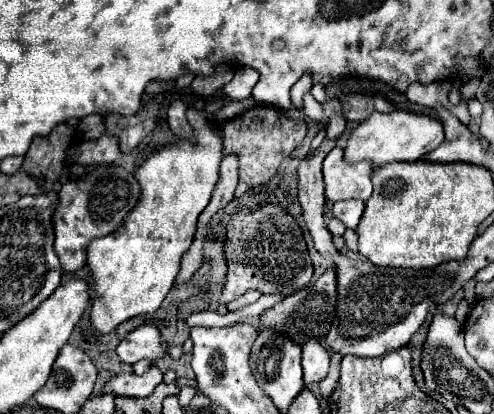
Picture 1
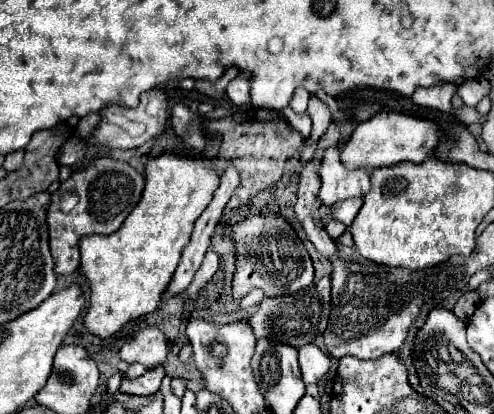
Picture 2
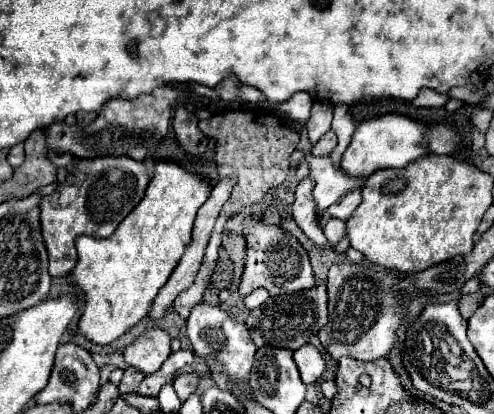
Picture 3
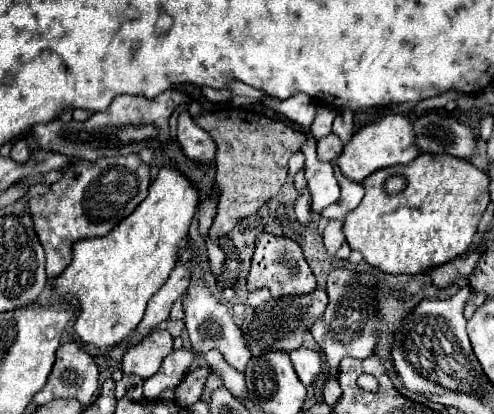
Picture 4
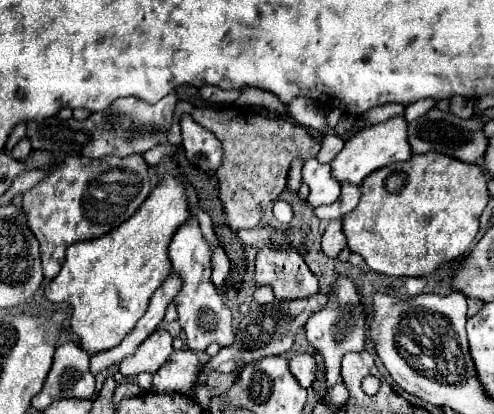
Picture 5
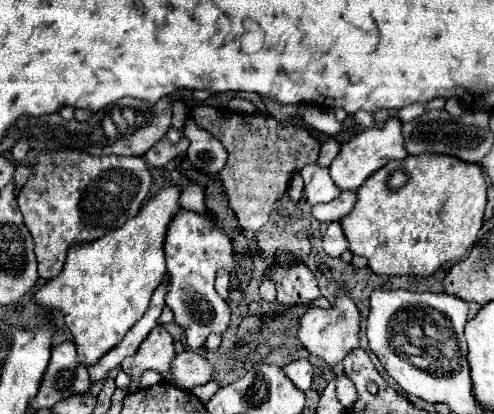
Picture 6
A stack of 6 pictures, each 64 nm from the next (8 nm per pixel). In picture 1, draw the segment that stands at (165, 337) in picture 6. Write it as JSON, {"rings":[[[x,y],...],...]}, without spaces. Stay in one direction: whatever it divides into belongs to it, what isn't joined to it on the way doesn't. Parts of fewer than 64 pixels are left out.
{"rings":[[[144,324],[144,326],[136,328],[134,332],[130,332],[118,344],[116,352],[118,352],[120,360],[126,362],[126,364],[136,364],[142,358],[146,358],[150,362],[156,362],[166,354],[164,348],[162,348],[160,332],[152,324]]]}

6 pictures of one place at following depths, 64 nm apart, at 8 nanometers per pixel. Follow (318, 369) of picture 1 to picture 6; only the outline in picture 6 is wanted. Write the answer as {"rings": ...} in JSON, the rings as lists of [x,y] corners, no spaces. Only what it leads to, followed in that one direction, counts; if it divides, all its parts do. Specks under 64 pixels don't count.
{"rings":[[[306,358],[292,360],[282,370],[298,390],[306,392],[310,388],[310,384],[312,384],[312,364]]]}

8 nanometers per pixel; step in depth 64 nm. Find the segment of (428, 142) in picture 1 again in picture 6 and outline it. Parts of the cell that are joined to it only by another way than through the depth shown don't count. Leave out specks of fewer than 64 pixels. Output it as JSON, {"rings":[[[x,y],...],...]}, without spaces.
{"rings":[[[392,118],[386,122],[386,126],[380,130],[376,126],[372,128],[366,128],[362,130],[360,134],[356,134],[354,138],[350,138],[348,142],[342,144],[338,156],[334,158],[334,162],[330,164],[330,176],[332,180],[336,182],[336,186],[340,190],[358,190],[360,184],[370,176],[374,174],[380,166],[384,166],[386,162],[390,160],[400,160],[400,158],[406,158],[408,154],[404,152],[404,146],[402,146],[402,134],[400,134],[400,120]]]}

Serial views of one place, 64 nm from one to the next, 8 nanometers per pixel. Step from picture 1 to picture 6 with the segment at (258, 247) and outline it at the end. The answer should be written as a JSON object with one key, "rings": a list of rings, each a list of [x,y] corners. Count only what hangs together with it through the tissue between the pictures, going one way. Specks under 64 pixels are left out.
{"rings":[[[300,262],[280,266],[272,280],[278,286],[278,302],[282,306],[308,306],[320,298],[314,274]]]}

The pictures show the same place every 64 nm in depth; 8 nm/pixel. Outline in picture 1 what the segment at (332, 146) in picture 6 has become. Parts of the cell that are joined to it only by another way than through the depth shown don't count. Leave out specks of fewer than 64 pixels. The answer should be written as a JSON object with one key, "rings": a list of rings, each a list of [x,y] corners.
{"rings":[[[332,114],[326,124],[326,138],[338,138],[346,130],[346,120],[338,114]]]}

